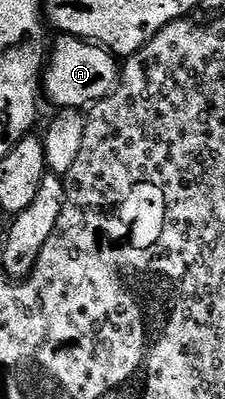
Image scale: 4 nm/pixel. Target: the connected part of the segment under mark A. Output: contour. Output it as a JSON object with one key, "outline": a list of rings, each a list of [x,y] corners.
{"outline":[[[60,34],[57,42],[51,43],[46,54],[46,61],[42,71],[42,94],[46,99],[53,102],[53,107],[66,110],[80,110],[91,107],[93,102],[101,102],[118,85],[120,77],[120,66],[116,55],[105,50],[103,46],[98,46],[94,42],[89,42],[83,38],[75,38],[72,34]]]}

